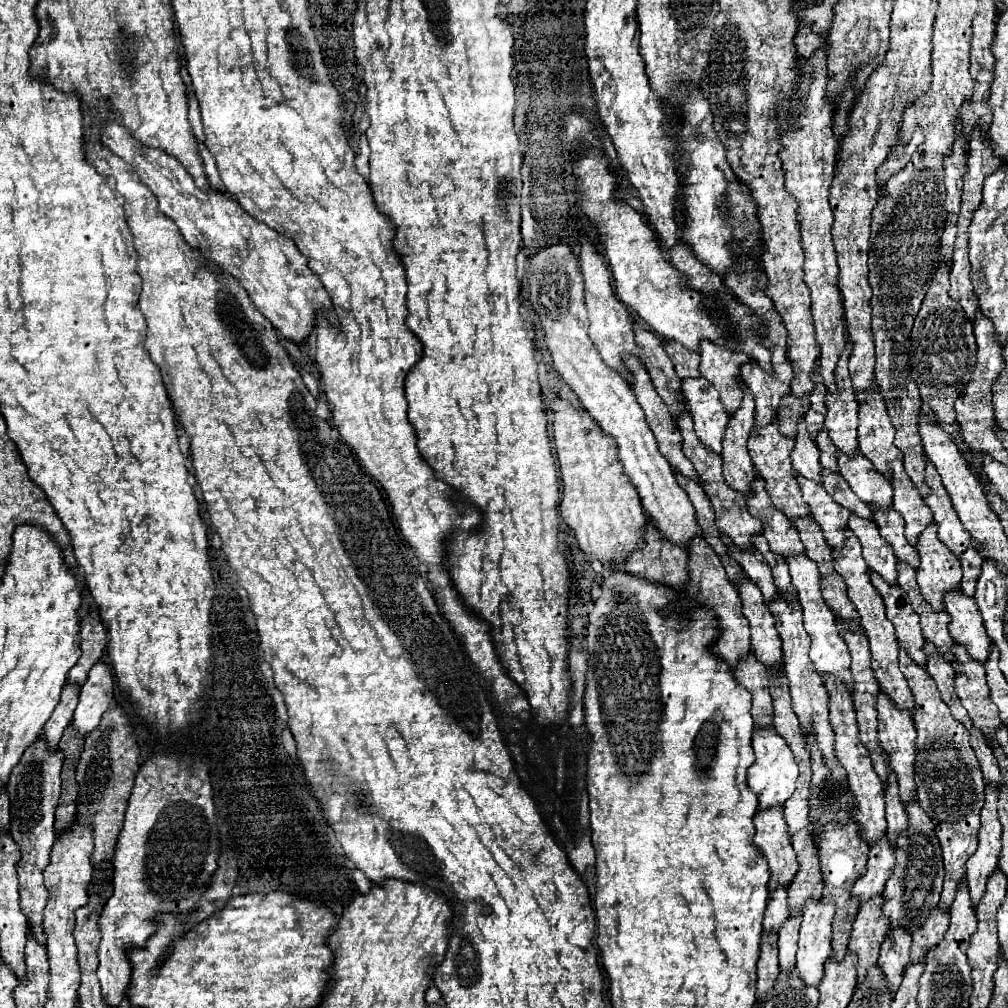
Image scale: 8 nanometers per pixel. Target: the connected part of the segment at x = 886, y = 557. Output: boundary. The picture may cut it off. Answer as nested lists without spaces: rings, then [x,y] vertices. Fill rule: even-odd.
[[[852,515],[848,521],[848,529],[860,539],[862,553],[864,553],[868,567],[872,571],[876,571],[890,585],[896,585],[896,563],[898,563],[898,559],[896,559],[892,547],[888,547],[888,543],[876,531],[876,523]]]

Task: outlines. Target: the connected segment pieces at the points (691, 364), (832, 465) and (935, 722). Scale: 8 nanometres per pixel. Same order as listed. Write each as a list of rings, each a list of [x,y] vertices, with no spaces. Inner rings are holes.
[[[670,341],[666,343],[666,353],[668,357],[672,359],[674,363],[674,371],[680,379],[686,379],[686,377],[700,377],[700,353],[698,351],[690,351],[686,347],[682,347],[680,343],[676,341]]]
[[[822,427],[820,433],[816,435],[816,445],[820,449],[820,465],[822,465],[822,469],[830,469],[830,471],[838,473],[838,449],[830,441],[826,427]]]
[[[900,647],[900,671],[904,673],[914,699],[916,699],[916,785],[918,785],[918,803],[930,815],[936,825],[936,837],[942,845],[944,857],[944,889],[940,895],[938,907],[942,911],[950,911],[952,899],[956,897],[958,885],[964,881],[966,861],[976,851],[978,845],[978,829],[980,829],[980,807],[984,805],[984,779],[980,771],[980,763],[976,759],[974,749],[968,743],[968,729],[952,719],[948,705],[940,699],[936,691],[936,683],[932,683],[930,675],[918,667],[906,651]]]

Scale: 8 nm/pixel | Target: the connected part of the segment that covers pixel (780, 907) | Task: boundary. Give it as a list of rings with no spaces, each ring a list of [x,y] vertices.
[[[778,889],[766,907],[766,915],[764,915],[764,931],[766,933],[778,933],[784,919],[788,919],[788,905],[786,905],[786,891]]]

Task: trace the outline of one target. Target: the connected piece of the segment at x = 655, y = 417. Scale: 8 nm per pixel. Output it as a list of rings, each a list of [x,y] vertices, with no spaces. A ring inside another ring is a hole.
[[[624,357],[624,363],[628,363],[628,369],[630,369],[632,375],[634,375],[634,385],[632,385],[632,389],[634,389],[636,397],[638,397],[640,407],[644,409],[644,415],[646,415],[646,421],[648,421],[650,429],[654,431],[654,437],[656,437],[656,441],[658,441],[660,453],[670,461],[670,465],[672,465],[680,475],[684,475],[686,479],[692,479],[692,481],[700,483],[700,477],[696,475],[696,469],[692,467],[692,461],[686,459],[686,455],[682,453],[682,437],[680,437],[680,431],[678,431],[678,427],[674,425],[674,419],[672,419],[666,403],[664,403],[662,397],[656,393],[650,377],[648,377],[648,373],[646,373],[646,367],[644,367],[636,357]]]

